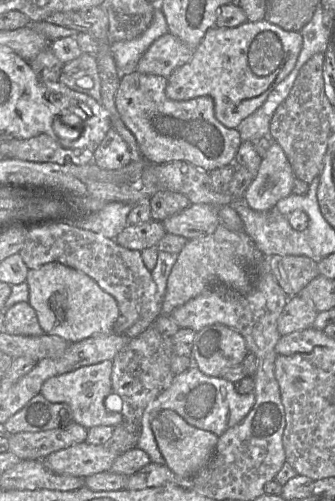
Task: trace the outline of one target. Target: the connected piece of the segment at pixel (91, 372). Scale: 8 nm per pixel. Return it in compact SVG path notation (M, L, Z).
M111 360L83 366L73 371L53 376L41 386L40 394L52 403L65 403L72 411L72 421L90 429L94 426L116 427L123 421L121 412L107 409L105 399L112 391Z

